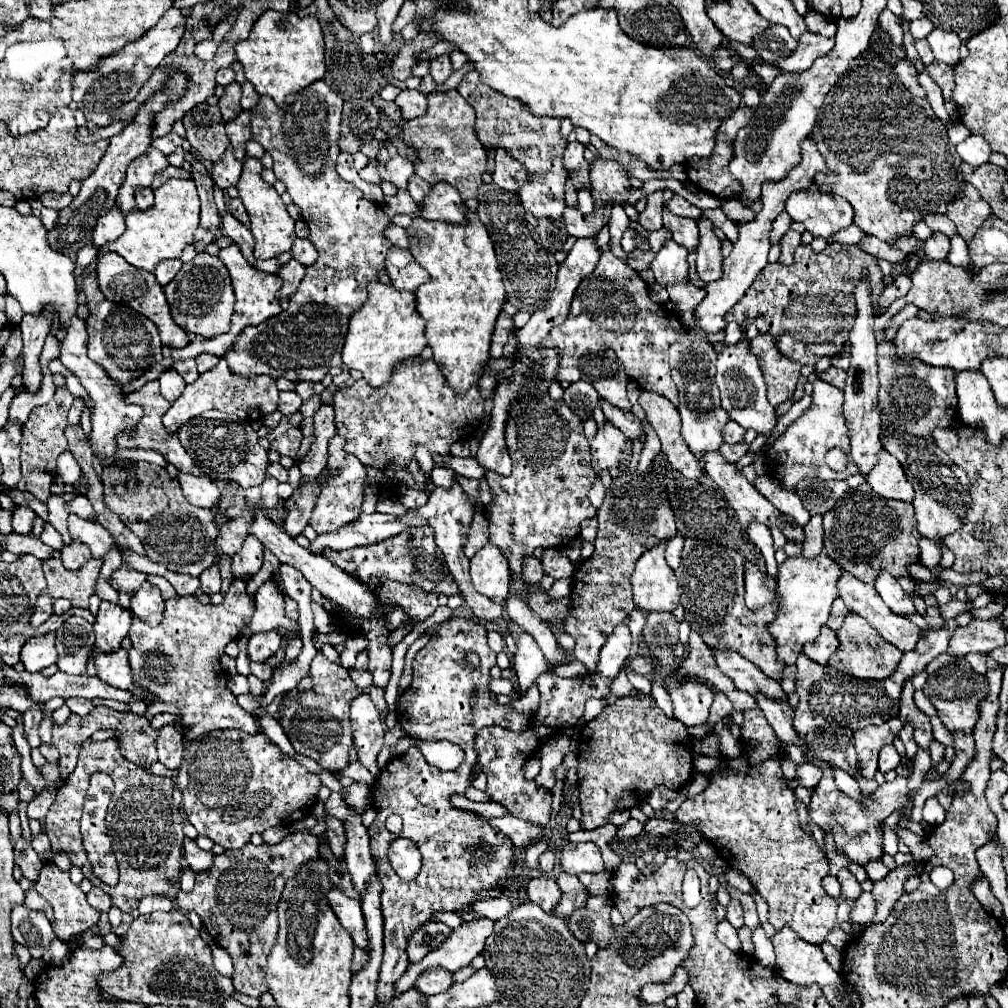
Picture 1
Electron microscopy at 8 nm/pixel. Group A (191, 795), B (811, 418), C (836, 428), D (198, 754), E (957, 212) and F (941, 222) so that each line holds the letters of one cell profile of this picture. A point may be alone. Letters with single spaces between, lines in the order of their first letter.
A D
B C
E
F

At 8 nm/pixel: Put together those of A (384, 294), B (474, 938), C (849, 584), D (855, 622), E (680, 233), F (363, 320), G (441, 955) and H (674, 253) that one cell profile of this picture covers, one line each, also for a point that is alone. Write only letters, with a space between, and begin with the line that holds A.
A F
B G
C
D
E
H

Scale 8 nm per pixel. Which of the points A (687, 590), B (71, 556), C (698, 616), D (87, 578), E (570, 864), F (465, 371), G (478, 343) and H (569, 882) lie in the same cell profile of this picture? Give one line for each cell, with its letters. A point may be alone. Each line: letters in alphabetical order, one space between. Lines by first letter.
A C
B
D
E
F G
H

